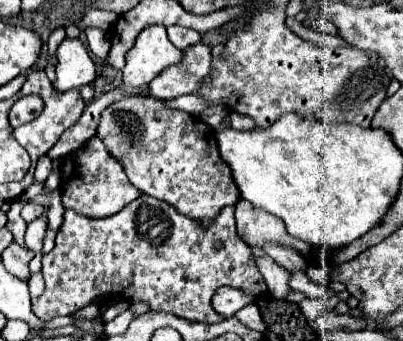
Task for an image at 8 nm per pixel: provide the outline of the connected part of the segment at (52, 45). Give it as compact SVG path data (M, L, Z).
M56 27L56 29L50 33L48 41L46 41L46 45L48 45L48 53L54 57L54 63L56 63L56 45L60 45L60 41L62 41L64 37L66 37L64 27Z

